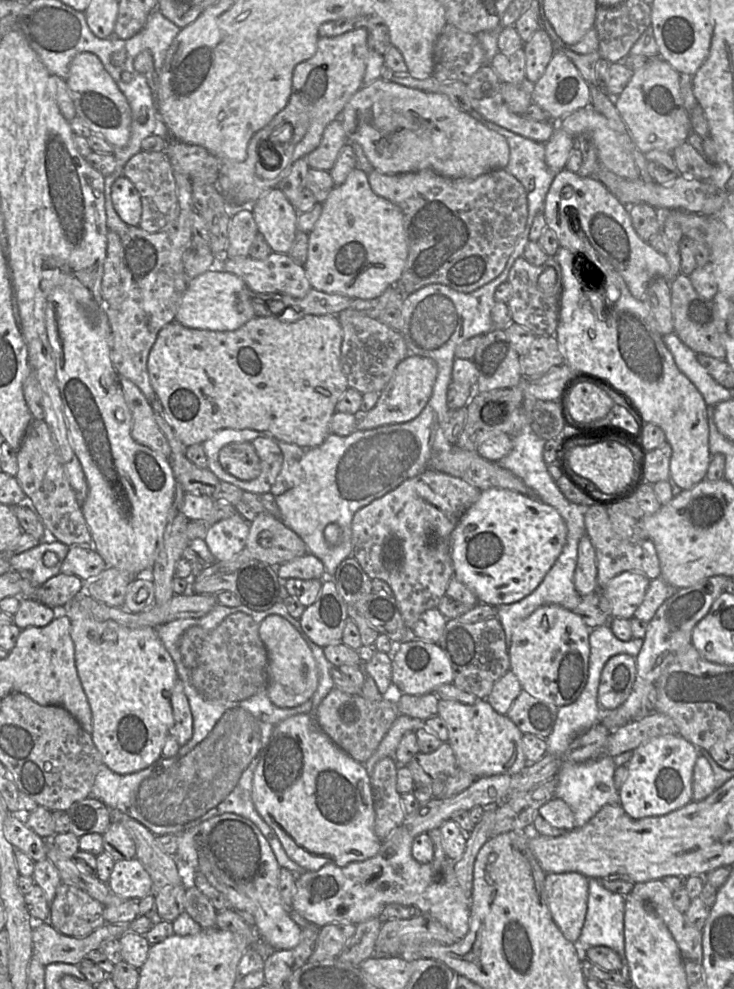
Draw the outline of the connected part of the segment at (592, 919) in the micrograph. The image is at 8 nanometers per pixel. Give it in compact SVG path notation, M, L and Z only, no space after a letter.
M588 878L587 913L581 935L574 942L582 961L588 948L605 946L615 950L625 964L625 899L605 889L598 879Z

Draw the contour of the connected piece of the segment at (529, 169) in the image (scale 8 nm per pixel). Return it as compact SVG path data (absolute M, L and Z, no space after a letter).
M473 110L470 115L480 121L486 127L504 136L509 144L510 158L505 169L511 173L523 185L528 202L528 218L526 228L530 228L537 213L543 212L546 195L549 191L555 173L547 166L545 162L545 144L525 138L504 127L501 127L487 119L480 113Z

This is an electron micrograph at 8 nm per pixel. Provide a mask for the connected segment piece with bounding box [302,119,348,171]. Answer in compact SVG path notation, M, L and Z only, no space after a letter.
M330 122L324 129L319 145L305 158L311 169L329 171L334 166L340 149L348 142L342 122Z

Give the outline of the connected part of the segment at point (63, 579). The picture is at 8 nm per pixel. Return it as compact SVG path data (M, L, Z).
M59 573L39 586L33 600L51 608L62 608L84 590L84 585L77 576Z

